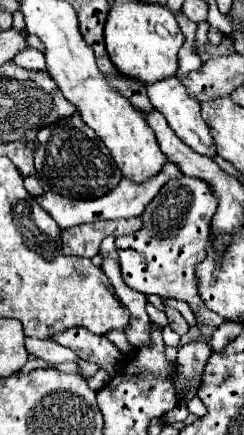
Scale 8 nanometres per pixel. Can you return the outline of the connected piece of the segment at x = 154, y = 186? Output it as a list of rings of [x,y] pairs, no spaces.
[[[167,160],[161,168],[159,174],[151,176],[149,180],[145,182],[133,182],[129,178],[121,178],[119,186],[109,192],[107,196],[101,196],[101,198],[95,198],[95,200],[71,200],[71,198],[61,198],[61,196],[55,196],[55,192],[45,192],[43,196],[37,198],[37,202],[51,214],[51,218],[55,222],[59,222],[59,226],[65,230],[65,228],[71,228],[71,226],[77,226],[77,224],[87,224],[87,222],[97,222],[97,220],[117,220],[117,218],[133,218],[133,216],[141,216],[143,208],[149,204],[149,200],[153,200],[153,196],[159,192],[159,188],[173,180],[173,178],[179,178],[183,176],[183,172],[179,170],[177,164],[173,164],[171,160]]]

